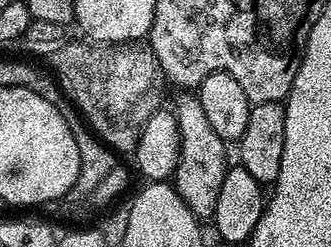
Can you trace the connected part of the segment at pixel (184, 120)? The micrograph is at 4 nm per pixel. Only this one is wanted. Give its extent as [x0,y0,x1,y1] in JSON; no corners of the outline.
[172,92,228,220]

